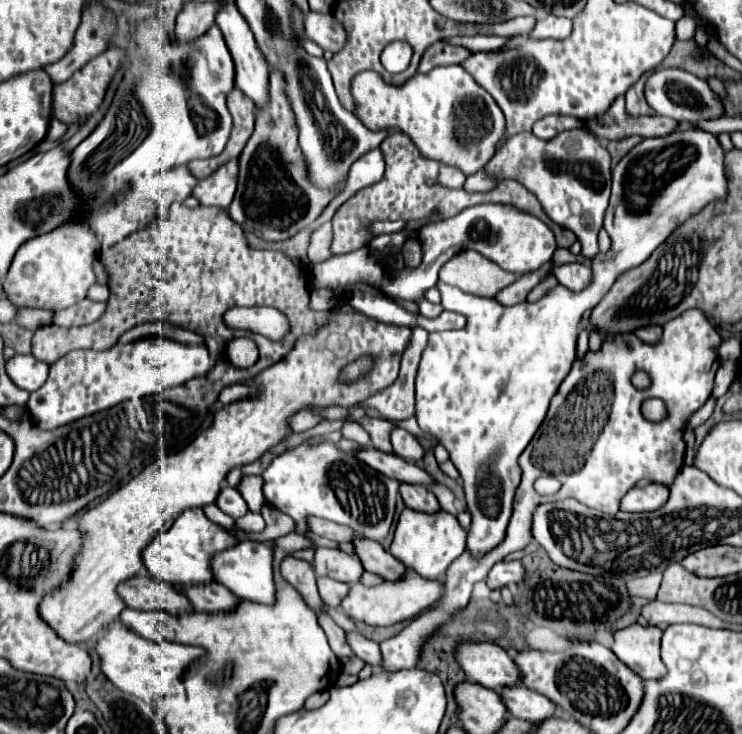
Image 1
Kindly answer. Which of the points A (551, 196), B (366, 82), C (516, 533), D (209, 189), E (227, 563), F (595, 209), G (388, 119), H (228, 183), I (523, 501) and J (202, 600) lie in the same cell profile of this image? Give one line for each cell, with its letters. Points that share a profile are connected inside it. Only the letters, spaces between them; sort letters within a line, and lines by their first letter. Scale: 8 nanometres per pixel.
A F
B G
C I
D H
E
J

